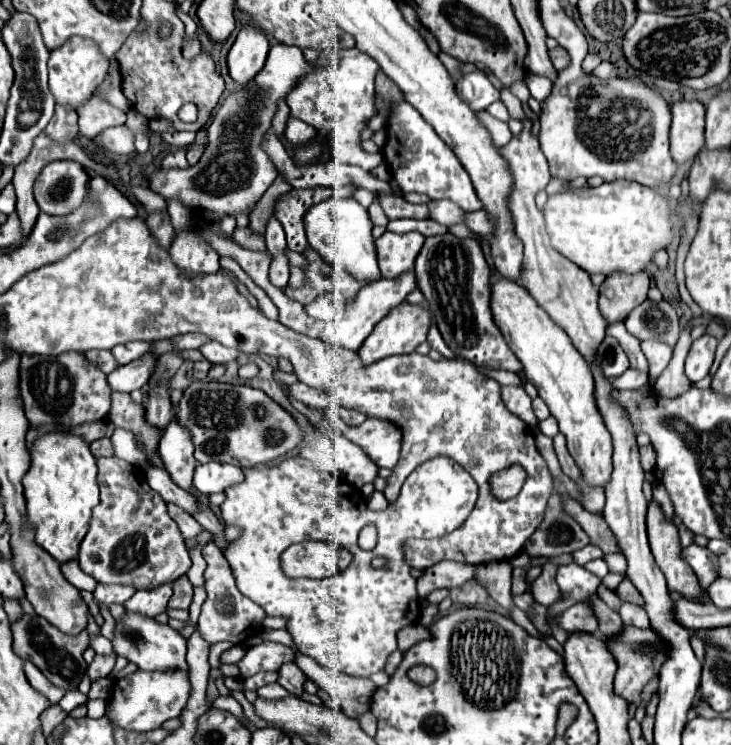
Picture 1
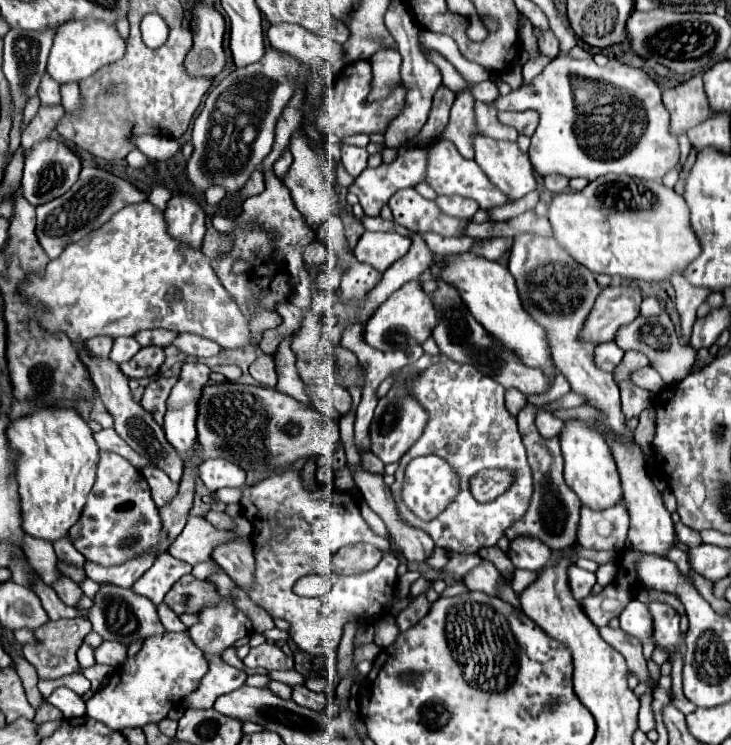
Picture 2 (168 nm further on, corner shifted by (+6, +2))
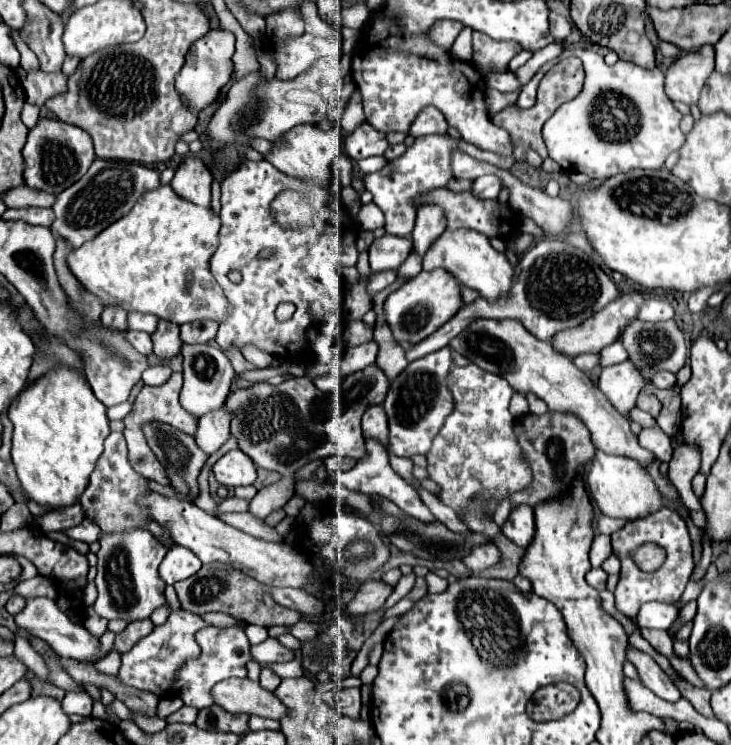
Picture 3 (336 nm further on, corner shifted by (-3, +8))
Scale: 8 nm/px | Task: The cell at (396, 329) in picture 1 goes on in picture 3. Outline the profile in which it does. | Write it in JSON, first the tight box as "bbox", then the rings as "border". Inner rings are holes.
{"bbox":[383,269,463,343],"border":[[[433,269],[433,271],[421,271],[417,277],[409,279],[401,289],[391,293],[383,309],[395,341],[419,343],[431,333],[435,333],[441,325],[445,325],[461,309],[461,305],[463,301],[461,301],[459,281],[453,279],[445,269]]]}

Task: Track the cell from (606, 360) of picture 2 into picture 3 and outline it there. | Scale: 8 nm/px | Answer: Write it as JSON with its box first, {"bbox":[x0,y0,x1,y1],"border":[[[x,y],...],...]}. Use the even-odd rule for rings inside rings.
{"bbox":[601,341,627,367],"border":[[[615,341],[613,345],[609,345],[601,351],[601,367],[609,367],[615,363],[623,363],[623,361],[627,361],[627,353],[625,353],[625,347],[621,341]]]}

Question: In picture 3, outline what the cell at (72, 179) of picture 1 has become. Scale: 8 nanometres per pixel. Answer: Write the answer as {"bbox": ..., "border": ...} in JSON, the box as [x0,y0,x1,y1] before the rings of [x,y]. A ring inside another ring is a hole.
{"bbox":[23,117,95,195],"border":[[[41,117],[33,129],[29,129],[27,143],[23,147],[25,171],[27,171],[27,185],[33,189],[41,189],[53,195],[59,195],[73,183],[77,183],[89,169],[91,161],[95,159],[93,141],[87,131],[81,131],[75,125],[63,123],[59,119]]]}

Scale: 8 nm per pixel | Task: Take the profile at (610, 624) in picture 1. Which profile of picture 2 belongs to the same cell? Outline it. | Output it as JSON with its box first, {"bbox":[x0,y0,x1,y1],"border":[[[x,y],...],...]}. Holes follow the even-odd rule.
{"bbox":[600,627,648,683],"border":[[[602,627],[600,637],[612,645],[628,663],[628,669],[640,679],[640,683],[648,681],[648,669],[646,669],[646,659],[642,655],[642,643],[640,639],[628,635],[622,629],[612,629],[612,627]]]}

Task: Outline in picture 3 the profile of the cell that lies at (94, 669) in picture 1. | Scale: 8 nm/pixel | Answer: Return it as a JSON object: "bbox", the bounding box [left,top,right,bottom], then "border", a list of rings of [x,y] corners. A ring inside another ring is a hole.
{"bbox":[115,619,155,653],"border":[[[141,619],[141,621],[129,623],[127,629],[117,635],[117,639],[115,639],[115,649],[117,649],[119,653],[127,653],[141,637],[149,635],[149,633],[153,631],[153,627],[155,627],[155,625],[153,625],[151,619]]]}

